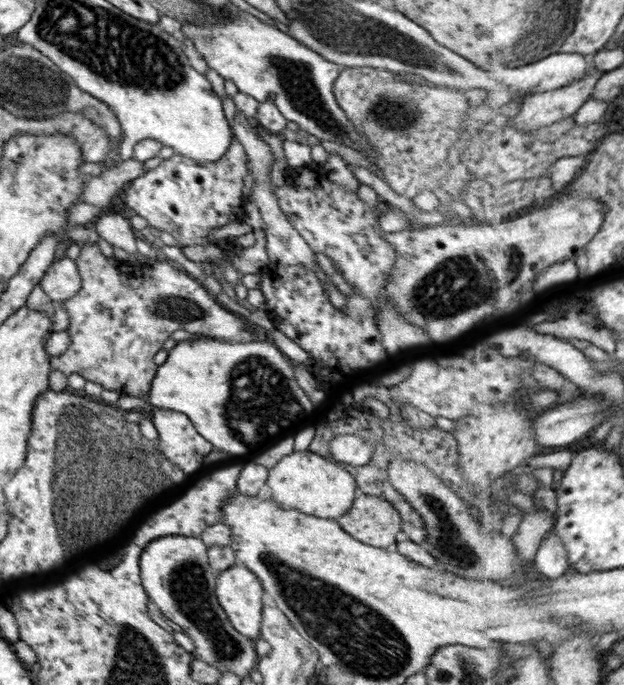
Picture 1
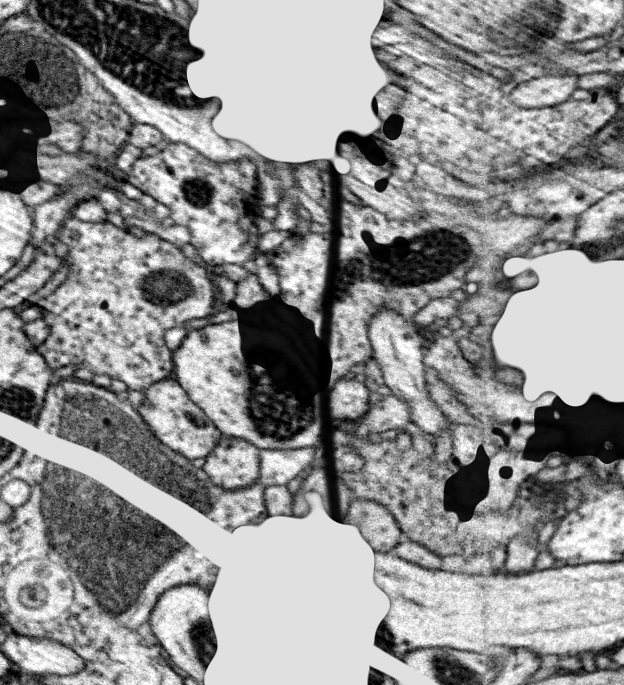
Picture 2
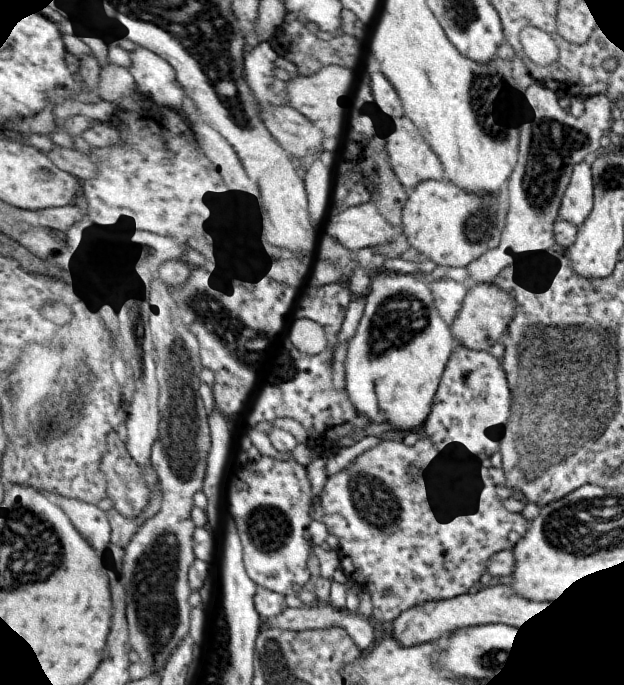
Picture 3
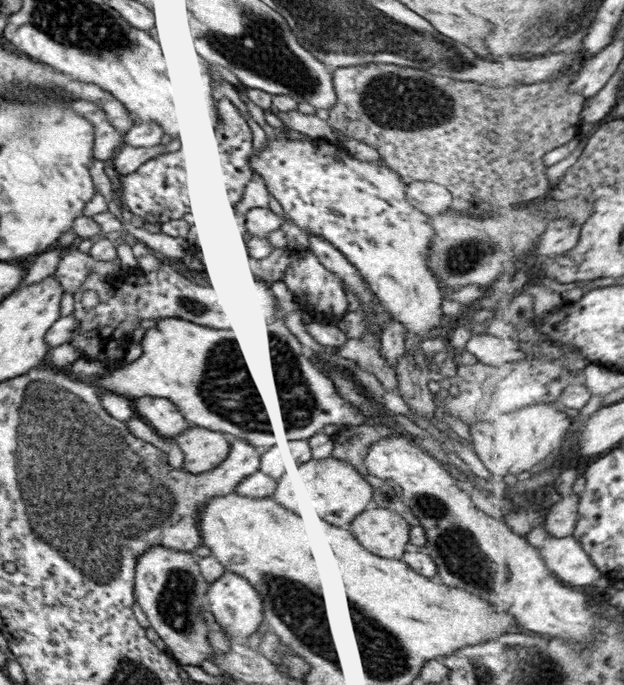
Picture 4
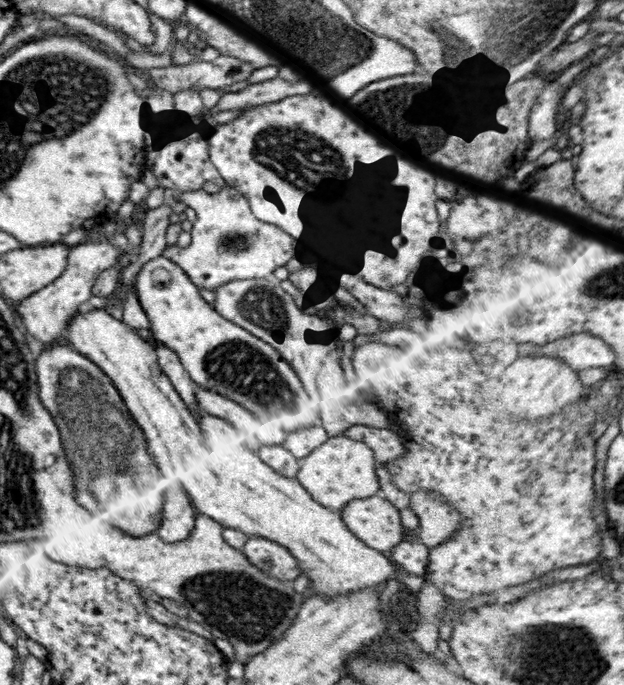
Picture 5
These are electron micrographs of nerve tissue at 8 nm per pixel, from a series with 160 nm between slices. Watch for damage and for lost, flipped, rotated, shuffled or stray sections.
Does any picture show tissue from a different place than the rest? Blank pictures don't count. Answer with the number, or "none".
none

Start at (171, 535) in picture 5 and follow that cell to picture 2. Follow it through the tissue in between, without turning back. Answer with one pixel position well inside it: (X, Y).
(184, 621)

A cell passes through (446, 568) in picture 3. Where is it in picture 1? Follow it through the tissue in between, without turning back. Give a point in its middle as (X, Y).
(123, 313)

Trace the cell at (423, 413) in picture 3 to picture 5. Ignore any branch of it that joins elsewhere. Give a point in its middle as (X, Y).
(220, 356)

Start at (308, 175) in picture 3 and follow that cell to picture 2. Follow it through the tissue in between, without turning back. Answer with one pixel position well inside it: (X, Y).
(397, 348)

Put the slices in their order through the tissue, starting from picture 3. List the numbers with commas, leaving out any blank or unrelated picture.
3, 2, 1, 4, 5

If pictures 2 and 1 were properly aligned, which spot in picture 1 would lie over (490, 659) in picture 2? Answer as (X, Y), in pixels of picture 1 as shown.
(492, 662)

